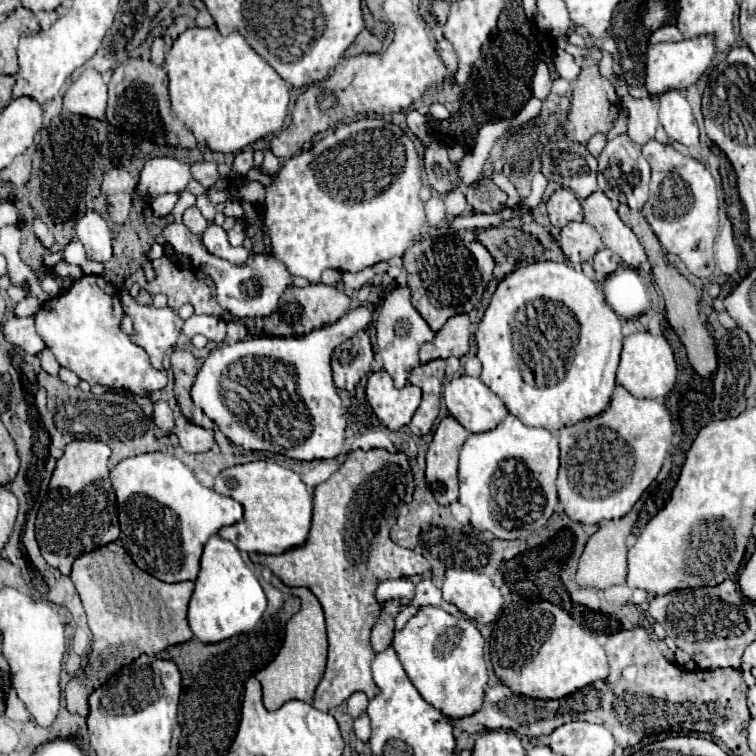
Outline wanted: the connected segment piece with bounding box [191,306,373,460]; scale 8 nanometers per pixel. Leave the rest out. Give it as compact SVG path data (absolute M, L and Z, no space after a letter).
M357 306L335 324L323 326L305 336L251 336L235 344L217 344L199 366L199 372L191 386L191 398L195 406L199 406L233 444L239 444L245 450L267 450L295 460L337 458L343 446L347 420L331 378L329 358L339 344L353 338L359 330L367 328L371 314L371 308Z

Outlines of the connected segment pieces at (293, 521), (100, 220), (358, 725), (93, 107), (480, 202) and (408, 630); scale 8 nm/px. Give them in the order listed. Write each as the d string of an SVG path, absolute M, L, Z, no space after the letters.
M275 462L237 464L219 472L213 490L231 496L243 506L243 520L217 532L221 538L231 540L239 550L281 554L307 540L311 528L313 496L299 478L299 474L295 474L293 470L283 468Z
M87 212L75 226L76 239L85 246L87 258L107 262L113 256L112 231L103 216Z
M361 714L359 718L355 718L355 724L353 724L353 728L355 728L355 734L357 734L357 738L359 738L363 744L367 744L367 742L369 742L369 736L371 736L369 718L367 718L365 714Z
M83 70L81 76L67 88L63 96L63 108L103 120L105 118L105 106L107 106L107 84L103 82L101 74L97 70Z
M481 178L481 180L473 182L467 188L465 198L475 212L487 212L487 214L499 212L507 202L505 192L501 192L489 178Z
M423 606L409 618L403 630L395 632L393 648L413 686L445 716L463 718L475 714L487 688L487 666L483 660L483 636L467 618L455 618L441 608Z

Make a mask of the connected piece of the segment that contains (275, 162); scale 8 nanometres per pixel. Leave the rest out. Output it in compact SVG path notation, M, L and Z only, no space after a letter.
M265 152L265 162L259 166L259 170L269 176L277 174L279 172L279 158L273 156L273 152Z

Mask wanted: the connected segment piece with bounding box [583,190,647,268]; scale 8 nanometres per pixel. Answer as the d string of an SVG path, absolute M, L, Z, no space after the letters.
M601 190L583 200L583 212L585 222L601 232L603 244L617 256L621 256L627 266L639 268L647 260L641 242L637 240L633 230L621 222L617 210L611 206L611 200Z

